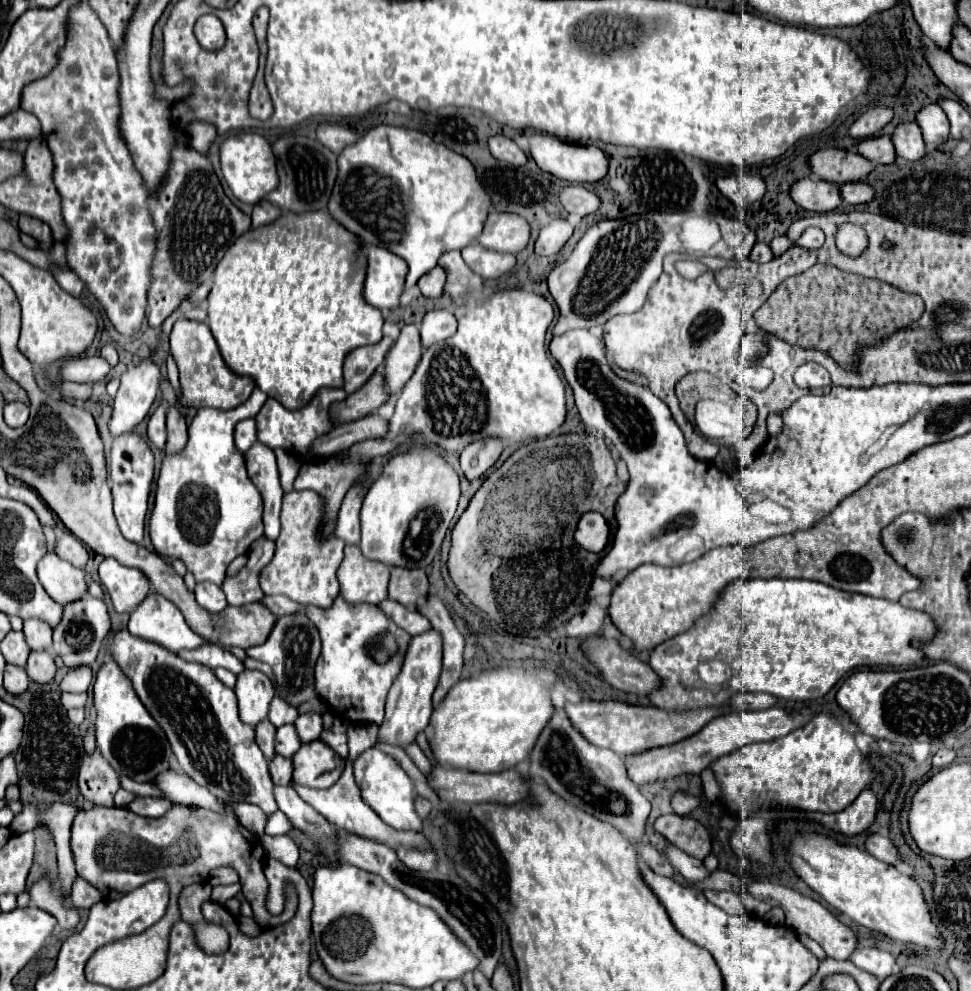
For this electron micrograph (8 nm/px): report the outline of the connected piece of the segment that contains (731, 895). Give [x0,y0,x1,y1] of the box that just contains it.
[704,890,744,914]

